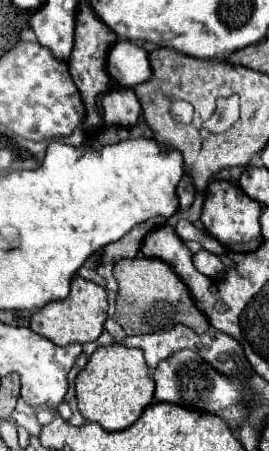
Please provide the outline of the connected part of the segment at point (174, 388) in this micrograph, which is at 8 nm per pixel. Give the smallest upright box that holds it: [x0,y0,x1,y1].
[154,349,246,427]

